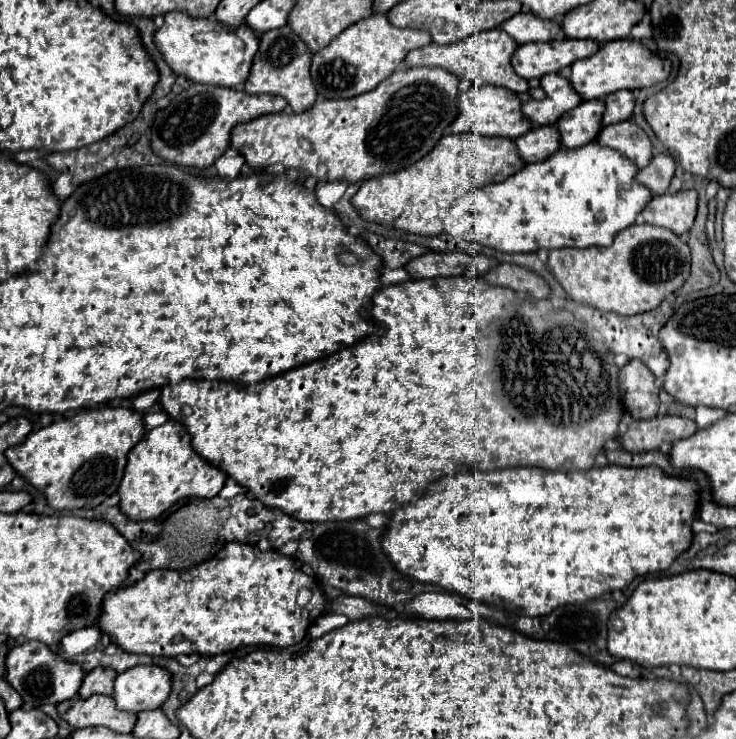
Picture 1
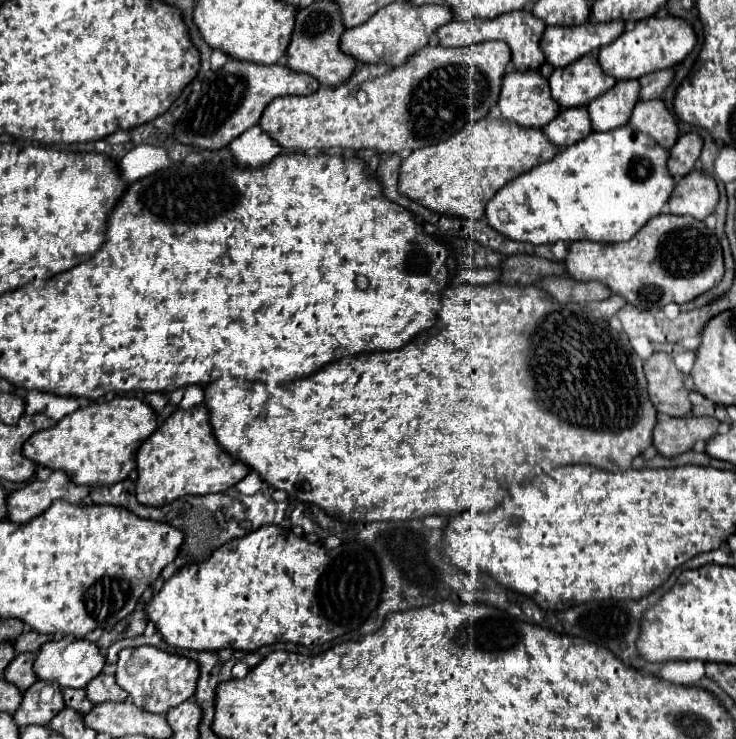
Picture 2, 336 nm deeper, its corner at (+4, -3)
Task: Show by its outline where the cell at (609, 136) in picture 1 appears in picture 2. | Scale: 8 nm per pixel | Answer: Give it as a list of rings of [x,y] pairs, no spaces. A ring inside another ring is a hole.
[[[641,100],[629,120],[629,126],[655,138],[661,146],[671,148],[679,138],[675,116],[667,110],[663,100]]]

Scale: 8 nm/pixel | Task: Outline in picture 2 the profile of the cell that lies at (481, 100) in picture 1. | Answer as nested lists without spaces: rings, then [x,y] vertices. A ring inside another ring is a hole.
[[[509,72],[503,78],[503,88],[499,96],[499,108],[505,120],[513,120],[525,128],[543,128],[559,114],[559,104],[551,98],[549,82],[541,76],[541,72]]]

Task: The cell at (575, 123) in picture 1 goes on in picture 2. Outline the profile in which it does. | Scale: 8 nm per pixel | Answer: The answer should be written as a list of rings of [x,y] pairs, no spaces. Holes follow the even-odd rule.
[[[619,80],[609,92],[593,100],[587,106],[593,130],[607,132],[617,126],[625,126],[637,104],[639,90],[641,90],[639,80]]]

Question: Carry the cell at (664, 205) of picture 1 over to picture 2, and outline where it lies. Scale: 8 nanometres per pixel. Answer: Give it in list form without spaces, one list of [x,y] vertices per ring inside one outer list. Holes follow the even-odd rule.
[[[693,170],[677,182],[669,198],[669,210],[671,214],[689,214],[697,220],[705,220],[713,214],[717,202],[719,190],[715,178],[703,170]]]

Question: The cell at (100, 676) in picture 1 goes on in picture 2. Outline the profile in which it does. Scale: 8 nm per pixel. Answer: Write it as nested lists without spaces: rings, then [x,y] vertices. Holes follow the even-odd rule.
[[[99,674],[87,688],[87,698],[93,704],[101,704],[101,702],[123,702],[127,700],[125,690],[121,690],[115,682],[115,676],[111,674]]]

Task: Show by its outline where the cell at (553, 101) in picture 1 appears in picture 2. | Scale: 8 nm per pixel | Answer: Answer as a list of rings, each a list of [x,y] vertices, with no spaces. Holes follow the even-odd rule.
[[[595,54],[583,56],[567,68],[557,68],[549,76],[551,96],[561,108],[587,106],[591,100],[613,88],[615,82],[617,80],[613,80],[613,76],[605,76],[605,72],[601,72]]]

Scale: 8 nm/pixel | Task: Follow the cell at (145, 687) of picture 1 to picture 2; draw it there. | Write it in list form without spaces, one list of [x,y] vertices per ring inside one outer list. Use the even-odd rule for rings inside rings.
[[[155,646],[121,650],[115,668],[115,680],[129,694],[131,702],[153,714],[167,714],[169,708],[175,708],[177,704],[189,700],[197,688],[199,664],[191,658],[169,654]]]

